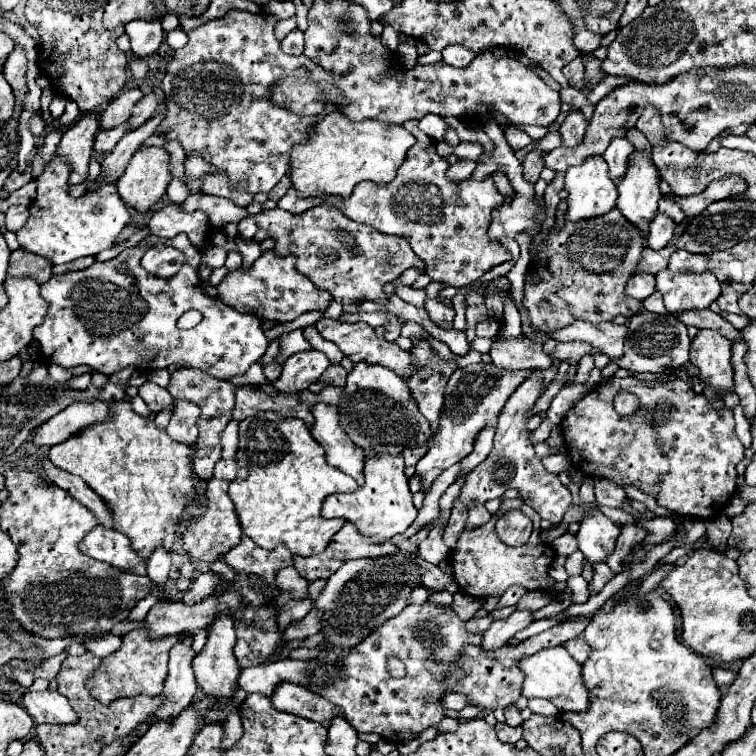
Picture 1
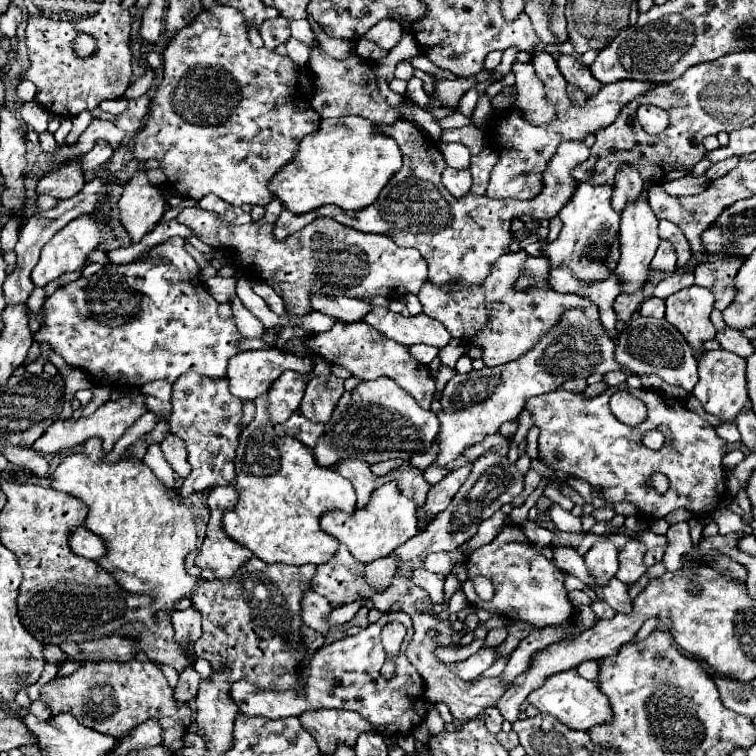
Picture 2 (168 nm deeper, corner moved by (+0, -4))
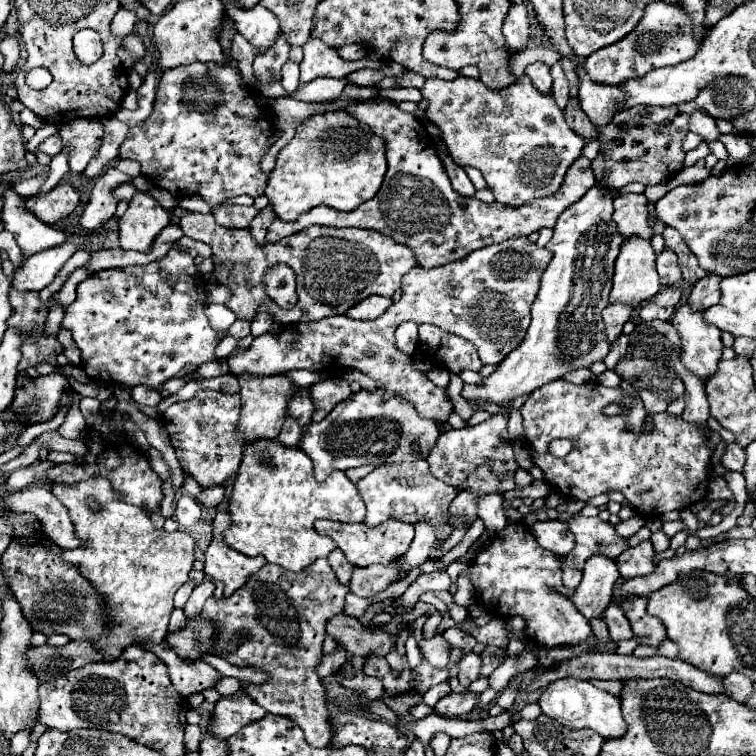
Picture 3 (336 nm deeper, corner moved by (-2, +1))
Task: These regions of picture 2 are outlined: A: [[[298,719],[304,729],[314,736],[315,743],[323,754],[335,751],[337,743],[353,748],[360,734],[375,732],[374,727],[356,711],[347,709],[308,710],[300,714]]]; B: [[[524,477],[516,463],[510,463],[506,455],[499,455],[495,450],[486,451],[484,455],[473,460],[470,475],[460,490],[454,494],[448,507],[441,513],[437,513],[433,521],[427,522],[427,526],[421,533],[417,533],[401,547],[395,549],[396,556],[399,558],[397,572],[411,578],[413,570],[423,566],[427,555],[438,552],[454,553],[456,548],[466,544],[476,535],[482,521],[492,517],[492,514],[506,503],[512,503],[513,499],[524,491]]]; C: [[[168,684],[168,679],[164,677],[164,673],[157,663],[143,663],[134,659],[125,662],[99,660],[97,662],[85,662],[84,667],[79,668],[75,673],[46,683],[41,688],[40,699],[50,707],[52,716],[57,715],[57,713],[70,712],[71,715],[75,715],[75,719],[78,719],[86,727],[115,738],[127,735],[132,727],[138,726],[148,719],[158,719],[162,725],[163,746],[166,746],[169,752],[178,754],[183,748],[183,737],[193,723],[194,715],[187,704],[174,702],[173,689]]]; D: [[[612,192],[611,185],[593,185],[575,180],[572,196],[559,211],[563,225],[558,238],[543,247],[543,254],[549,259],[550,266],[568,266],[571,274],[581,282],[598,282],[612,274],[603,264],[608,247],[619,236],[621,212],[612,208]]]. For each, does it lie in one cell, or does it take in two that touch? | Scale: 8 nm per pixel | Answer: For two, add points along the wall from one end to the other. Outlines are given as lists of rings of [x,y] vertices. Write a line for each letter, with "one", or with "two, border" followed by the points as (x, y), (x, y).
A: one
B: one
C: one
D: one

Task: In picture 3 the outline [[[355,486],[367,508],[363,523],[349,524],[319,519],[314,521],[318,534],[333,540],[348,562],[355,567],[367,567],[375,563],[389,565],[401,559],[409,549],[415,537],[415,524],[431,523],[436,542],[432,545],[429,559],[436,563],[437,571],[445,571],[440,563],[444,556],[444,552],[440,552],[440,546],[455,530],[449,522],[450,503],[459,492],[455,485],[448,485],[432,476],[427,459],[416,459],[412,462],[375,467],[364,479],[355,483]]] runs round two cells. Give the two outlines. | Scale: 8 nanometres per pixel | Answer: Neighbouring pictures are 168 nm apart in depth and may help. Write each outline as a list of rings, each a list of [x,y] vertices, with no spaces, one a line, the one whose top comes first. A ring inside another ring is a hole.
[[[416,459],[412,462],[384,464],[371,470],[364,479],[355,483],[358,493],[366,505],[367,512],[363,523],[368,527],[379,526],[390,518],[415,525],[417,522],[431,523],[436,535],[435,545],[432,545],[429,559],[438,566],[437,571],[445,571],[440,560],[444,552],[440,546],[448,540],[455,528],[449,522],[450,503],[456,498],[458,489],[435,478],[429,470],[427,459]]]
[[[390,518],[375,527],[368,527],[364,523],[349,524],[327,519],[314,521],[314,526],[318,534],[333,540],[348,562],[355,567],[367,567],[375,563],[392,564],[404,556],[415,537],[415,525],[407,524],[407,522],[395,518]]]

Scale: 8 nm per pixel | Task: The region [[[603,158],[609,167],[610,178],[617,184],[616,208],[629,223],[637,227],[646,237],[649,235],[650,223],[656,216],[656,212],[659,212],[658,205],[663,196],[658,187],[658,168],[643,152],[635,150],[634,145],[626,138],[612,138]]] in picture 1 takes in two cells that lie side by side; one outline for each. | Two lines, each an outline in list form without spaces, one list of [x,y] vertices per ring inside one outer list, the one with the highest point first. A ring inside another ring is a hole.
[[[612,138],[603,158],[609,167],[609,175],[615,184],[626,174],[631,157],[634,154],[634,145],[626,138]]]
[[[634,150],[634,154],[631,157],[628,170],[617,183],[618,200],[616,208],[620,210],[620,213],[624,215],[624,218],[632,223],[634,227],[637,227],[644,236],[649,235],[650,223],[652,223],[656,212],[659,212],[659,201],[663,196],[658,187],[659,183],[659,171],[655,167],[653,161],[651,162],[643,152]]]

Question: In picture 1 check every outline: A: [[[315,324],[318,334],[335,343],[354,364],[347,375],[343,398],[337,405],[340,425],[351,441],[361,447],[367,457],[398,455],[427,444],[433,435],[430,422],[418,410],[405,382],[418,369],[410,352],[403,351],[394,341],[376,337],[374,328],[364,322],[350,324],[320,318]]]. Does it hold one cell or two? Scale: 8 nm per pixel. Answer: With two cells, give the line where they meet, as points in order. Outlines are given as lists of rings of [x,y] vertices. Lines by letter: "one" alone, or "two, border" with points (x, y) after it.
A: two, border (354, 365), (361, 361), (382, 364), (393, 370), (404, 380)

